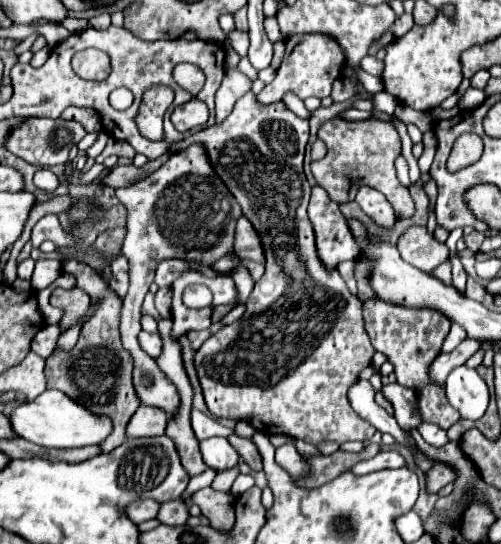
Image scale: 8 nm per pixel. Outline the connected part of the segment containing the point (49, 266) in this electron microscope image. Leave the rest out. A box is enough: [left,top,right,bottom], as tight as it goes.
[32,259,62,291]

